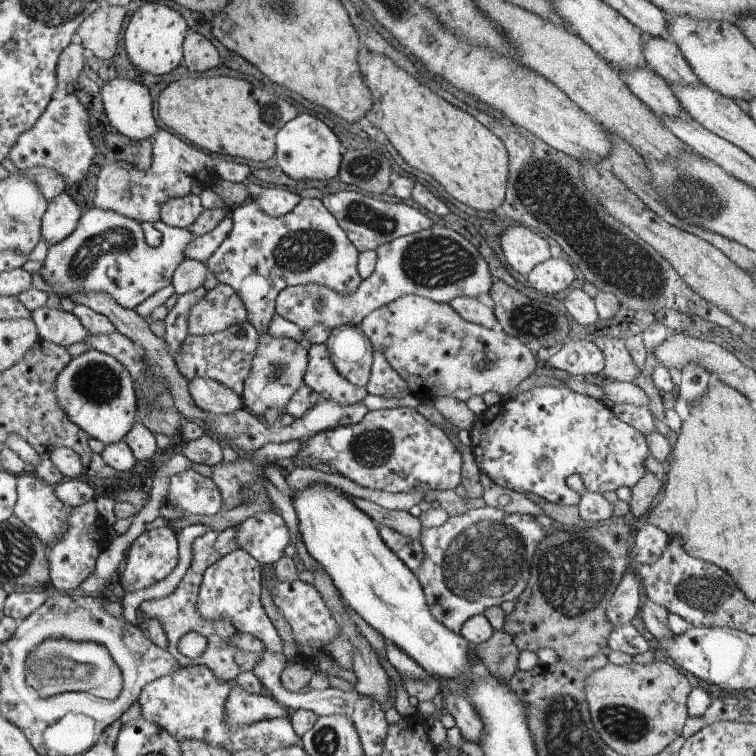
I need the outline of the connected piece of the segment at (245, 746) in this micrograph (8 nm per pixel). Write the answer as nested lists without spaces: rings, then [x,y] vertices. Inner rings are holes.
[[[180,666],[176,672],[160,676],[148,686],[144,686],[139,700],[142,717],[148,722],[164,727],[179,742],[199,740],[231,753],[250,749],[260,750],[268,755],[280,748],[302,744],[301,736],[296,734],[290,717],[264,719],[242,726],[238,730],[228,728],[224,722],[224,706],[232,686],[240,686],[244,688],[244,692],[250,694],[260,695],[262,692],[262,684],[253,672],[238,674],[231,682],[220,682],[207,666]]]

